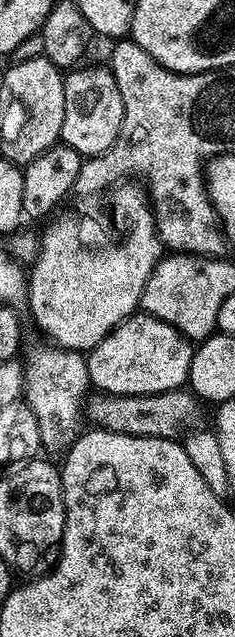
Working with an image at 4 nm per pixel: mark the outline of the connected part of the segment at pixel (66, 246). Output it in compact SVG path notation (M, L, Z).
M119 185L109 195L110 218L103 220L102 227L95 234L92 219L64 218L46 236L43 235L38 259L28 270L28 299L35 324L54 341L51 343L55 347L89 352L96 344L100 344L100 340L104 340L104 336L111 334L125 318L139 309L144 284L148 284L152 268L163 257L164 247L158 239L151 203L147 195L143 191L141 194L134 186L137 185Z

